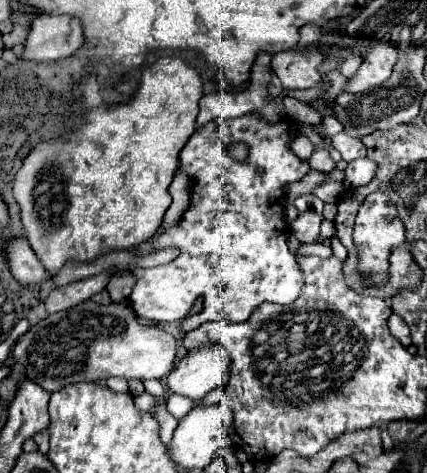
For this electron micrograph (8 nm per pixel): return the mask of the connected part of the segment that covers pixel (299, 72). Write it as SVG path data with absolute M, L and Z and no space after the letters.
M304 26L300 30L298 44L272 58L272 70L286 90L310 90L322 80L318 74L318 64L324 56L318 50L310 50L310 46L314 46L320 36L320 28Z

